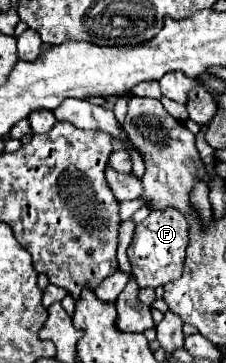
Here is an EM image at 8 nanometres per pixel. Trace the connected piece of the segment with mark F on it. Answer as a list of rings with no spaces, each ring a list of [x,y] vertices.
[[[173,207],[165,211],[151,211],[151,215],[137,225],[133,241],[127,249],[131,267],[133,267],[133,277],[137,279],[139,287],[155,289],[179,279],[183,273],[187,245],[189,245],[189,223],[185,215],[181,215]]]

